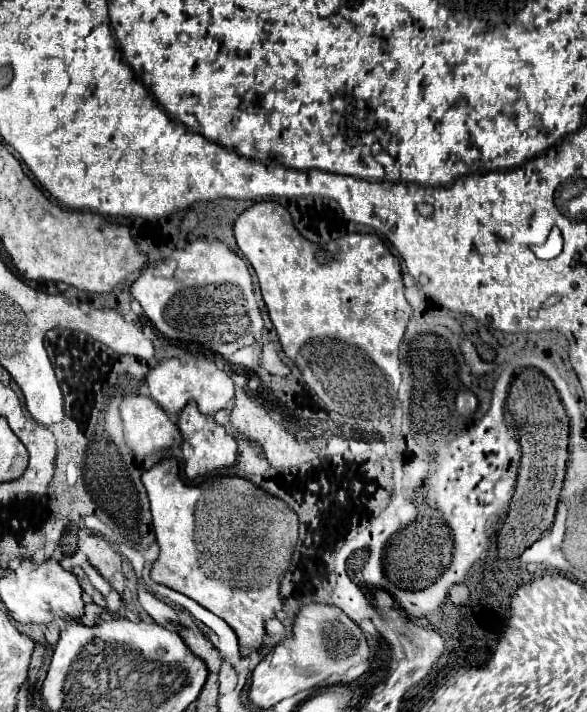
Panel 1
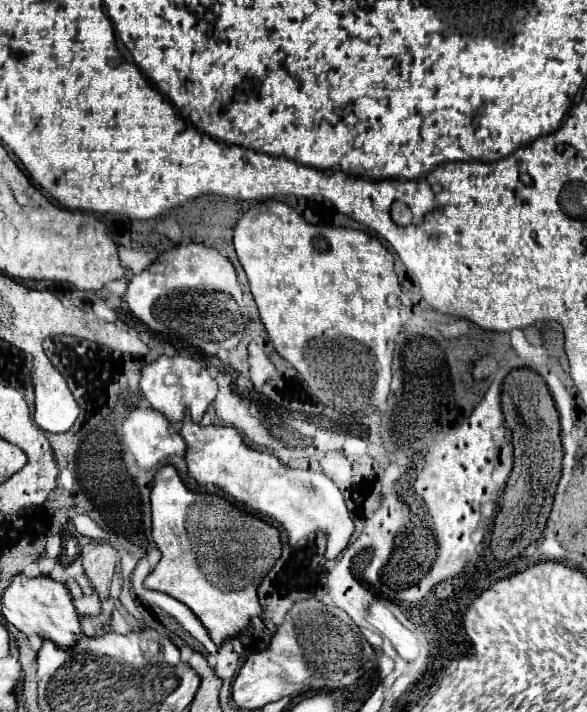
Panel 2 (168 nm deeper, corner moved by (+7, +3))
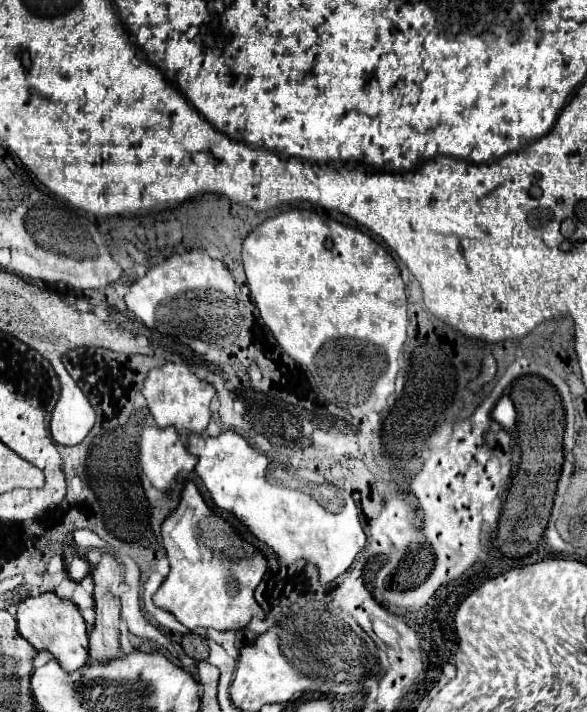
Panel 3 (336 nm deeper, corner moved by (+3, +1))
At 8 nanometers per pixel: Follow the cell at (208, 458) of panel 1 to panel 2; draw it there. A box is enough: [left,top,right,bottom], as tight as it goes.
[179,415,353,559]

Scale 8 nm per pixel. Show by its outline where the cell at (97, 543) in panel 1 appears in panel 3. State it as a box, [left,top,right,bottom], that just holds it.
[89,553,123,663]

